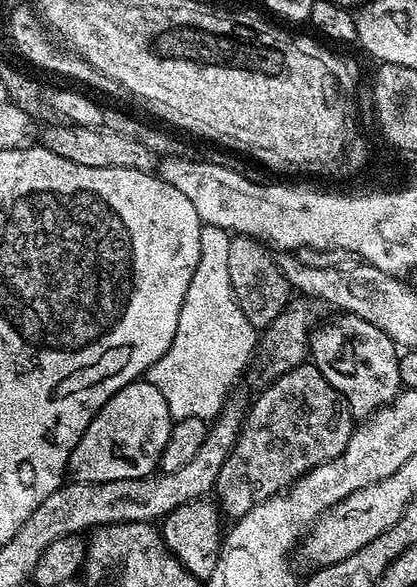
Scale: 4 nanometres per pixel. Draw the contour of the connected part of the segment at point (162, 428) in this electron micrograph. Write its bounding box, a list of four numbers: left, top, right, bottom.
[70,379,172,483]

